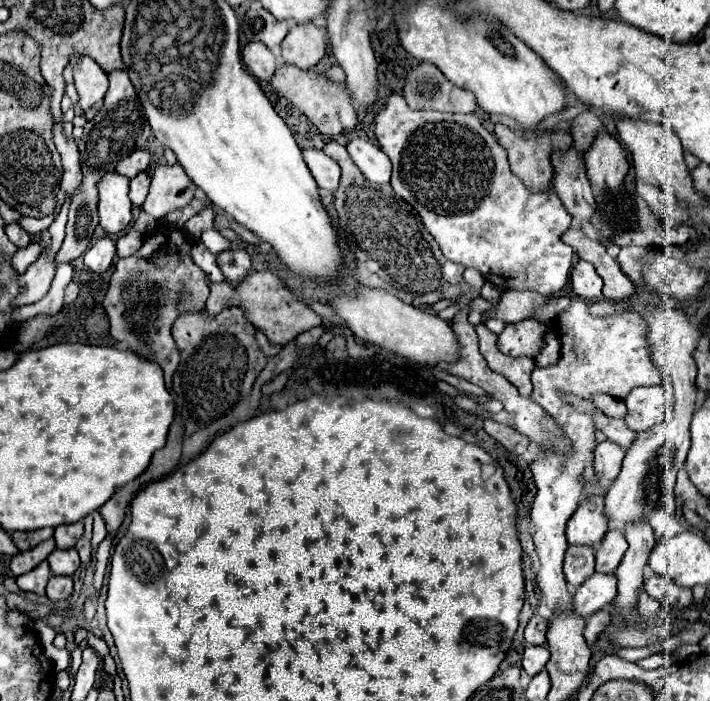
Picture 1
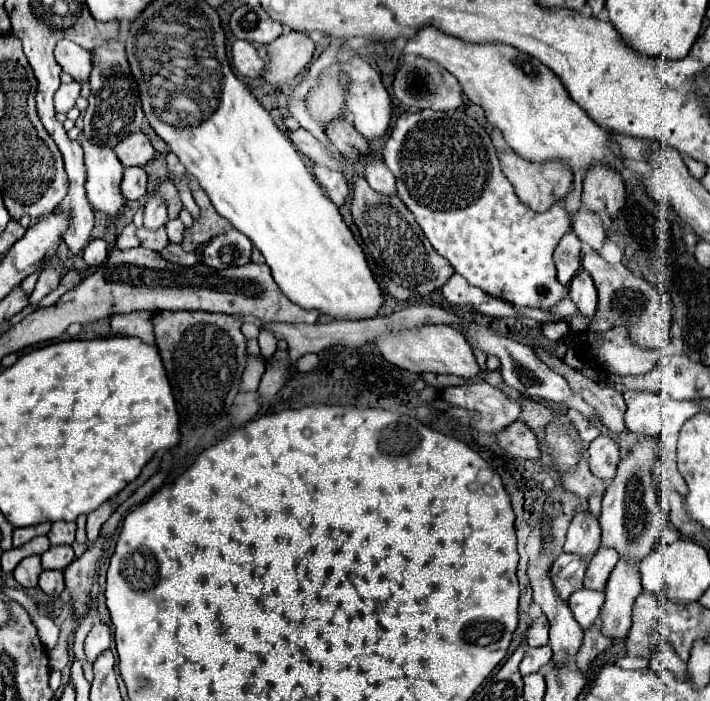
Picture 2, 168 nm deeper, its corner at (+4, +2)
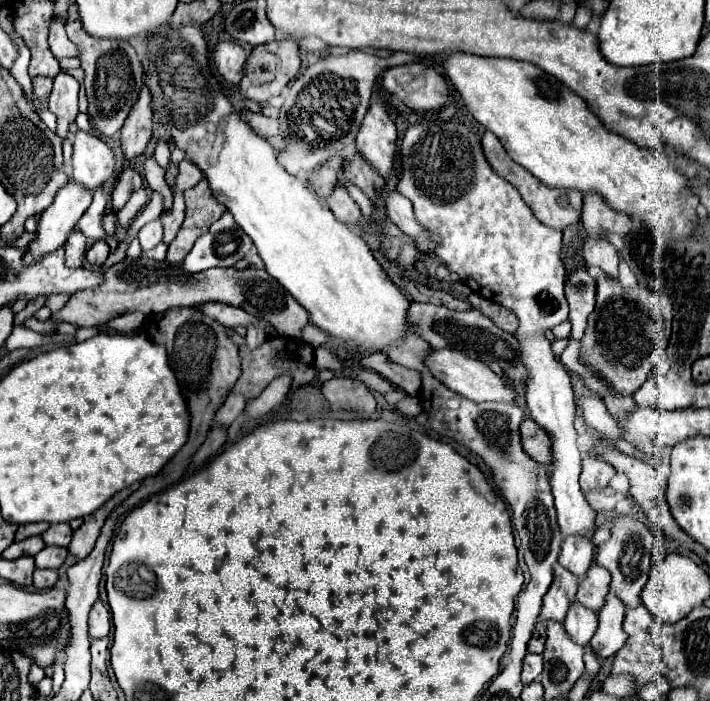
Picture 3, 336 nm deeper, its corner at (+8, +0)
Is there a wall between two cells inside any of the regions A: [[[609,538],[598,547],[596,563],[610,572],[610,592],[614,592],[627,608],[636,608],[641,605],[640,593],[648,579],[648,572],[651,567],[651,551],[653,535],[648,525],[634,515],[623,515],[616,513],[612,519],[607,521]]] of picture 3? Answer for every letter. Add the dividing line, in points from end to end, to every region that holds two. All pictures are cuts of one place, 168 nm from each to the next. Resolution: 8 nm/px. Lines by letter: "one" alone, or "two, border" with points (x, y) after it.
A: one

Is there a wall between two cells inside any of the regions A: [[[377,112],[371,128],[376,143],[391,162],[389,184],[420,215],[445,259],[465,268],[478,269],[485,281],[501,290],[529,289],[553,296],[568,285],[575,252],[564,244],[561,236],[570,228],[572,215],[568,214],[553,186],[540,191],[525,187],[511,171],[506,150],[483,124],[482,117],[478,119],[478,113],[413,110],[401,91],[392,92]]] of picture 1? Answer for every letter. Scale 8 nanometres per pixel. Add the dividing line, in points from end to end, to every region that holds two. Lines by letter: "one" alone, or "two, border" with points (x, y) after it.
A: one

